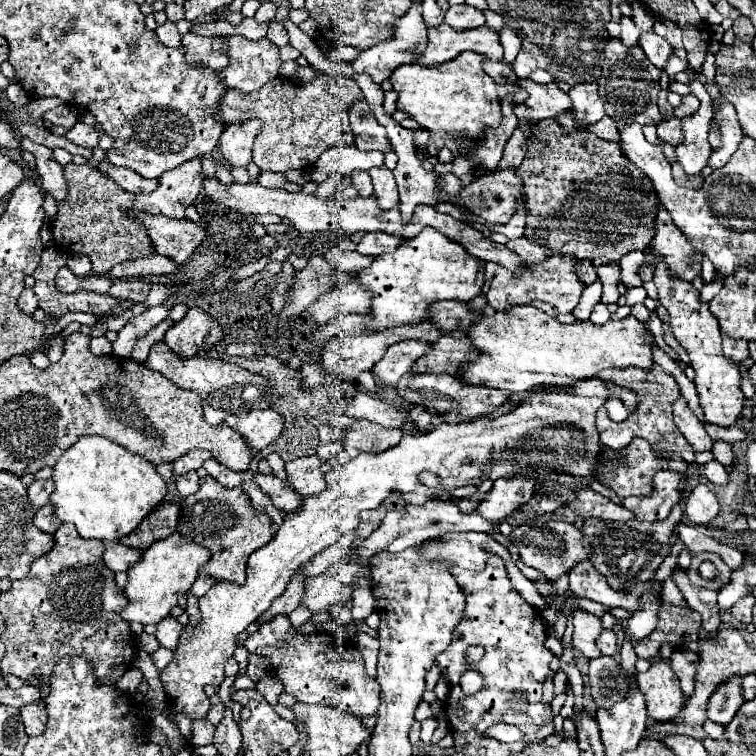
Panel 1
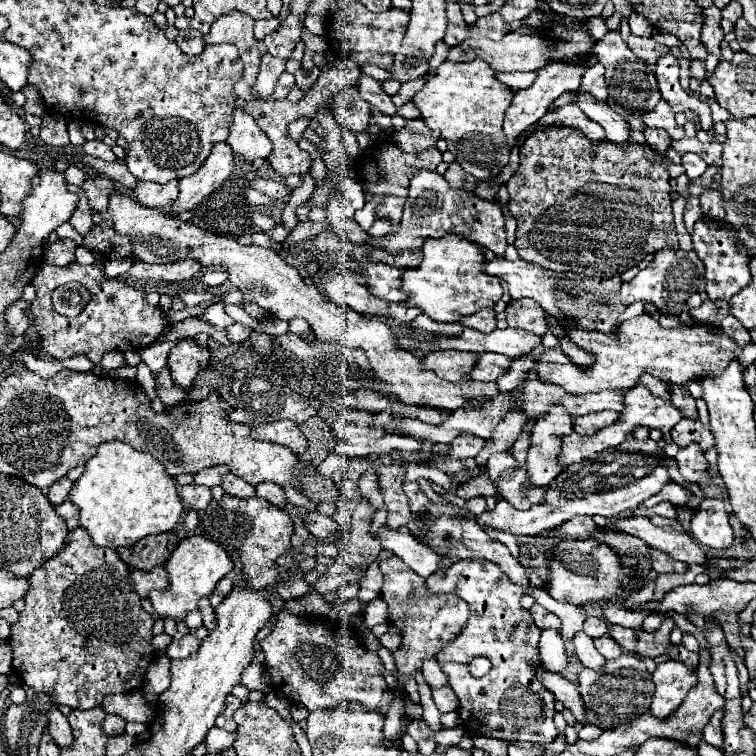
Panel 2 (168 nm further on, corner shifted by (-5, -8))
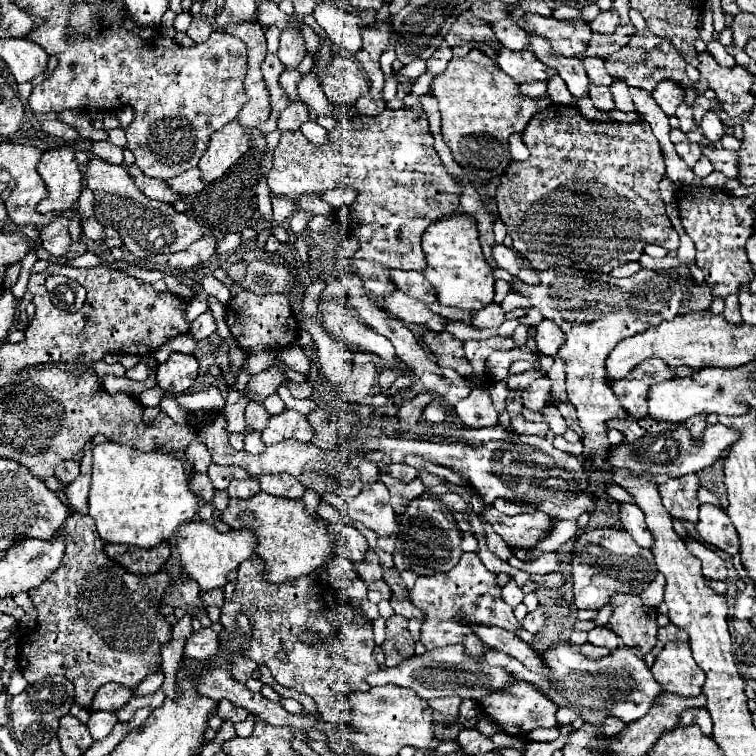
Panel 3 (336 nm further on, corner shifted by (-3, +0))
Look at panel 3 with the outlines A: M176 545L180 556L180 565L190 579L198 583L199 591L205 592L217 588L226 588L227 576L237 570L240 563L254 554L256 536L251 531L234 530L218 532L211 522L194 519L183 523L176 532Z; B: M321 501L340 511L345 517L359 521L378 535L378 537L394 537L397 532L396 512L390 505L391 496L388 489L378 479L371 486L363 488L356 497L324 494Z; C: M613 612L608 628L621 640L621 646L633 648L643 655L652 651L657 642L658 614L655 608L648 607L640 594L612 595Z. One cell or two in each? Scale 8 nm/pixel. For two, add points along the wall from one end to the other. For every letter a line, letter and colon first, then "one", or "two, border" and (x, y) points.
A: one
B: one
C: one

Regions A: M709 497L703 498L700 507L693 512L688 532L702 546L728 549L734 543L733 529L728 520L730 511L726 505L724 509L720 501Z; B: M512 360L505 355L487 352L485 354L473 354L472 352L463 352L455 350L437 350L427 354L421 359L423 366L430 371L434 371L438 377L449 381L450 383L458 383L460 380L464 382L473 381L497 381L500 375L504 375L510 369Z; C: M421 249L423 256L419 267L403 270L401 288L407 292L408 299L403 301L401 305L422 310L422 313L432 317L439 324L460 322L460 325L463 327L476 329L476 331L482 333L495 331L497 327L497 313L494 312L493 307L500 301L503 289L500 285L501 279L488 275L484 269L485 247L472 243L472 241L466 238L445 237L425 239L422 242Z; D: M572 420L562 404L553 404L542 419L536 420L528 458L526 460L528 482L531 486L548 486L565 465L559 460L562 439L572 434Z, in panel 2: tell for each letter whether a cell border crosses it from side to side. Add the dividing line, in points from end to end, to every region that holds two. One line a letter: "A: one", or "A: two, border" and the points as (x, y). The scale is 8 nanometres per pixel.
A: one
B: two, border (479, 354), (475, 365), (462, 379)
C: two, border (492, 308), (485, 307), (464, 316), (460, 321)
D: one

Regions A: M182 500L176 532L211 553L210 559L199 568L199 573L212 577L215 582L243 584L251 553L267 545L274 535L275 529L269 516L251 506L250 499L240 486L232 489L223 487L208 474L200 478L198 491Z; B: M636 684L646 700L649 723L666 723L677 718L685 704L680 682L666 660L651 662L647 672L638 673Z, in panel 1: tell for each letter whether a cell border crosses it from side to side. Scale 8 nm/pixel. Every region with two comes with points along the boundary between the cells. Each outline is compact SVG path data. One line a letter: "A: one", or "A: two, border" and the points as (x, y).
A: one
B: one

